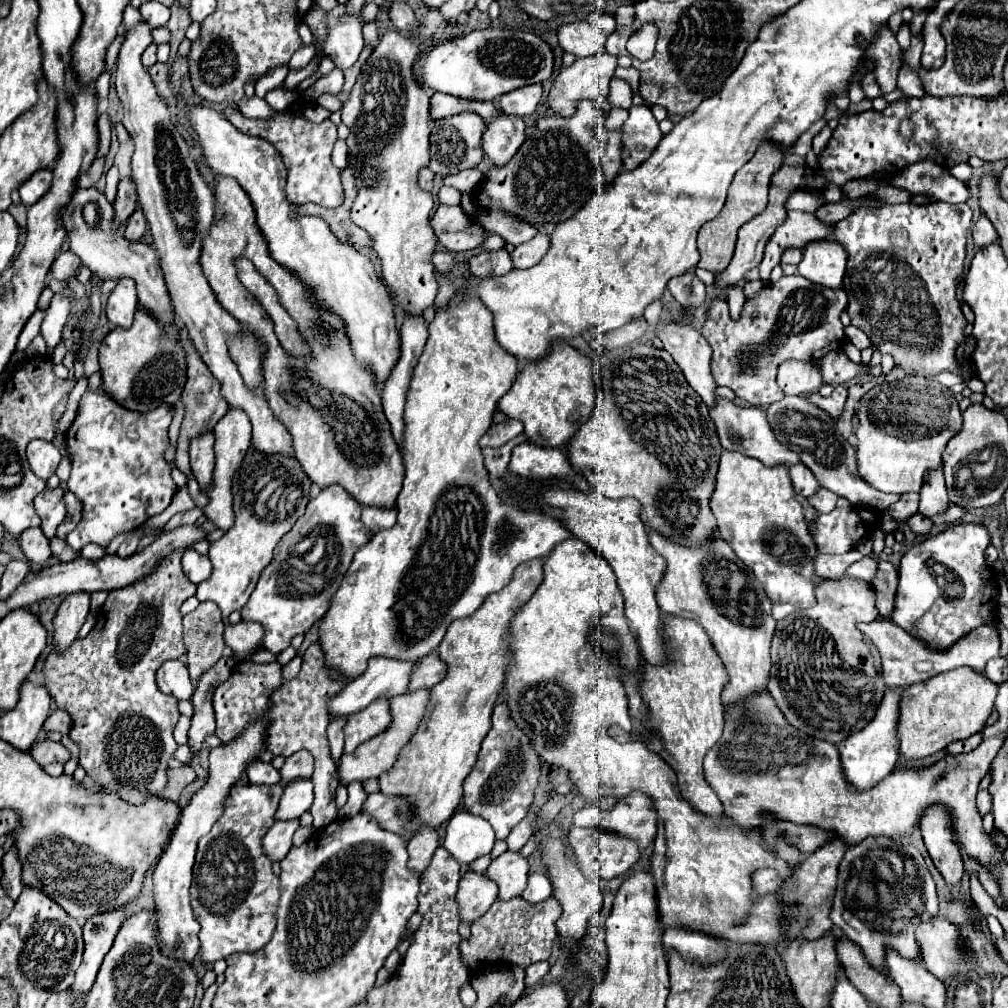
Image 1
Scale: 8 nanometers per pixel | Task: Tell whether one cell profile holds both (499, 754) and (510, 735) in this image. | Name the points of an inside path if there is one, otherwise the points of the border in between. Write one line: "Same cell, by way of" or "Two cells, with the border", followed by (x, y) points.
Same cell, by way of (504, 745)

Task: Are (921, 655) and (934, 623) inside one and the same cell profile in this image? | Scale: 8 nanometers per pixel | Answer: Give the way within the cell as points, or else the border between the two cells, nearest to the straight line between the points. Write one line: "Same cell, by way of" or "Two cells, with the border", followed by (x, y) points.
Two cells, with the border (903, 628), (904, 633), (911, 634), (912, 637), (917, 638), (917, 640), (920, 640), (925, 646), (933, 650), (949, 650), (956, 643)

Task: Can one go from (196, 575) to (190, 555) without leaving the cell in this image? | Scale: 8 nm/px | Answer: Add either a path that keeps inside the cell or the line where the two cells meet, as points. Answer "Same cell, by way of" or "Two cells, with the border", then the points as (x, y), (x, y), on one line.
Same cell, by way of (194, 565)

